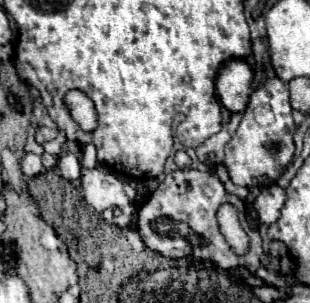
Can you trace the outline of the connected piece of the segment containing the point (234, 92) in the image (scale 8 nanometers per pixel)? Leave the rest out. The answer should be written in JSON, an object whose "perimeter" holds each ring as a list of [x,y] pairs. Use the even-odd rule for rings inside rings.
{"perimeter":[[[230,60],[216,80],[216,92],[224,108],[230,112],[240,112],[246,108],[250,98],[252,68],[244,60]]]}

